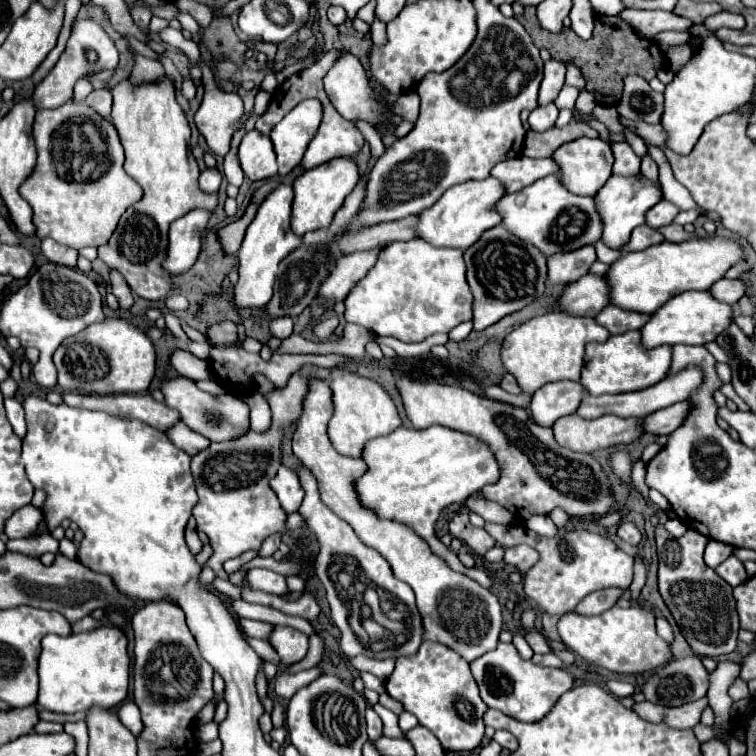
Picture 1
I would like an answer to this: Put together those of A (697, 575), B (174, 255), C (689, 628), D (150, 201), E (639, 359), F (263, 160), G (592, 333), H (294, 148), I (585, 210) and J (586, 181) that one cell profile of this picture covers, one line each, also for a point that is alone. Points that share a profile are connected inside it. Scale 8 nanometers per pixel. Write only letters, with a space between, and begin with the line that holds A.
A C
B
D
E
F
G
H
I
J

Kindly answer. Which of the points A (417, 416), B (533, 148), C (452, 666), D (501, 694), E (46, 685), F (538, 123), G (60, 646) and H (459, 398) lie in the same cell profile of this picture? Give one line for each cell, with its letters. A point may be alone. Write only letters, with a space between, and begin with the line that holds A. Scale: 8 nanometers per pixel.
A H
B
C
D
E G
F

